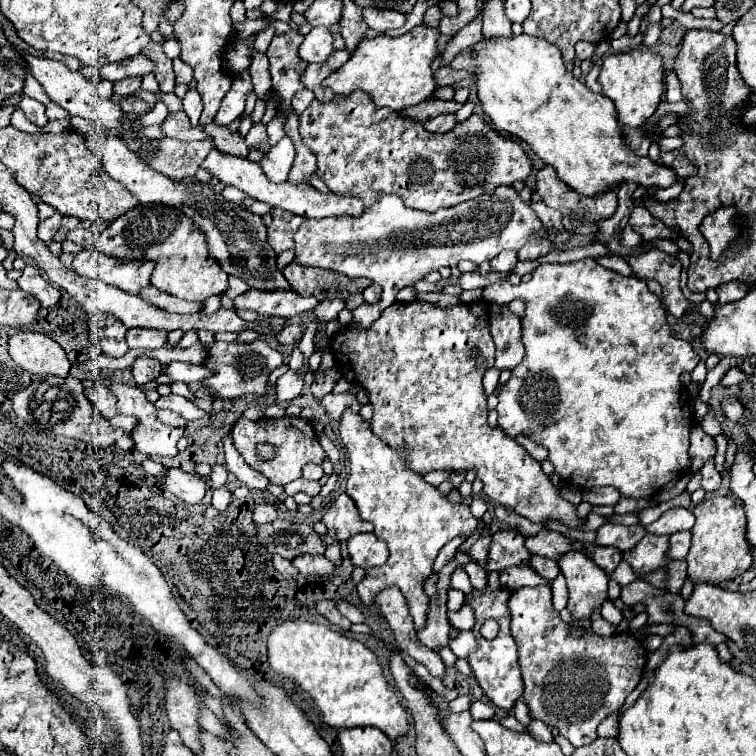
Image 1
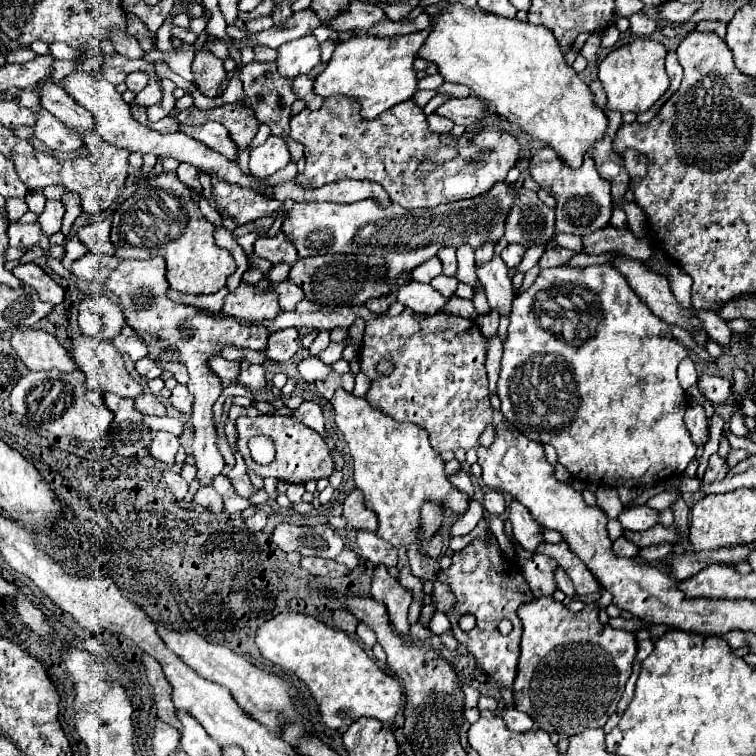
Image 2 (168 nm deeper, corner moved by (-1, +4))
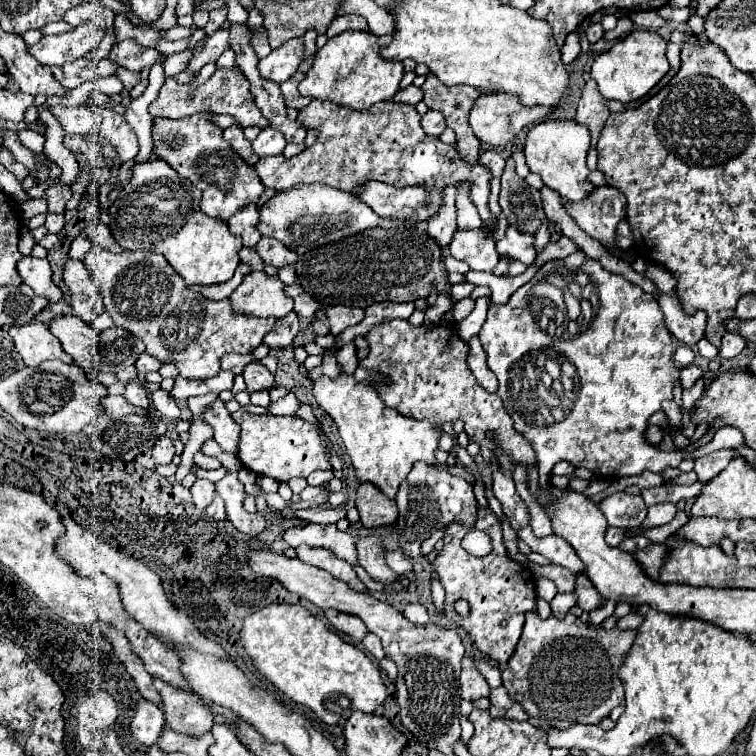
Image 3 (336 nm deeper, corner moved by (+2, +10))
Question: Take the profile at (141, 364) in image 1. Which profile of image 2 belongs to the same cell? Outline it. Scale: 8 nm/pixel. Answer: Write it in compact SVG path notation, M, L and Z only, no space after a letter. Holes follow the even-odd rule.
M146 356L136 362L136 372L140 372L140 376L144 376L144 378L158 378L162 374L162 368Z

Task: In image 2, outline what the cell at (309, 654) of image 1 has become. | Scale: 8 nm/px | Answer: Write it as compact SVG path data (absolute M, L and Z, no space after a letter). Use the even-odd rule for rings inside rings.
M282 612L266 620L256 630L260 654L290 674L296 674L318 704L322 722L328 728L350 726L360 716L376 718L392 726L402 702L402 686L396 678L382 672L376 662L348 634L324 626L314 616Z

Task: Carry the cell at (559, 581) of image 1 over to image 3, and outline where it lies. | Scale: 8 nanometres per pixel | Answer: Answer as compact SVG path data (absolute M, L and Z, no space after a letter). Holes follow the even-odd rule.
M541 578L541 580L537 582L537 596L539 596L539 598L551 602L551 600L555 598L555 594L557 594L557 586L555 586L551 580Z

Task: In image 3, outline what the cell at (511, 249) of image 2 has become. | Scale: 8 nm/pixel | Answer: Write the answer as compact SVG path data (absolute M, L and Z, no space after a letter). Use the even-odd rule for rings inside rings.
M511 226L507 228L505 238L497 242L497 252L501 256L523 262L525 266L531 266L535 262L535 256L537 256L537 252L533 248L533 236L517 232L517 228L511 228Z

